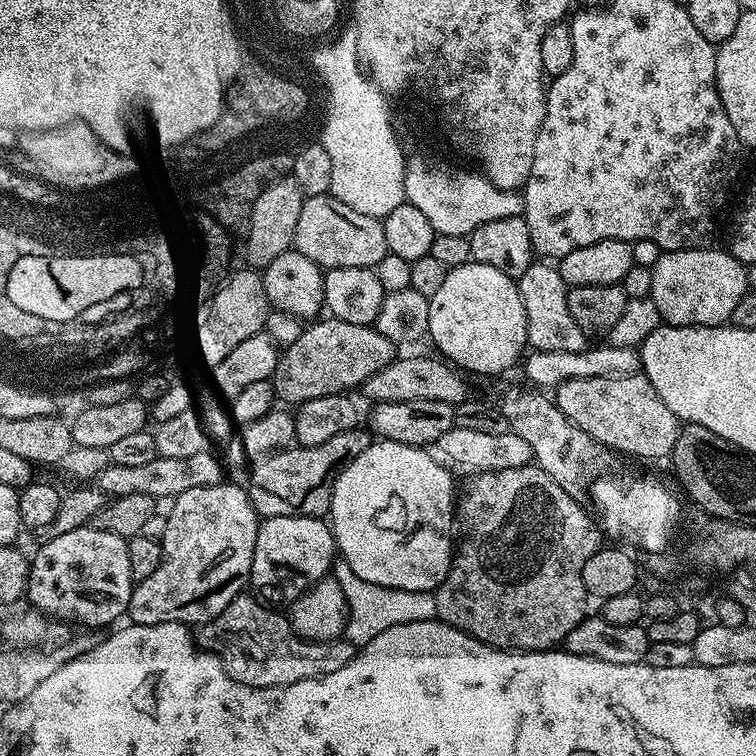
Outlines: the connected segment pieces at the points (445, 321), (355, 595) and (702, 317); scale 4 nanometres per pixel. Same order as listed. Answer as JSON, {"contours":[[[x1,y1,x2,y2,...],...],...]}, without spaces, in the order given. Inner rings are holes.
{"contours":[[[475,262,448,269,446,282,442,282,438,294,430,298,427,335,436,343,435,351,465,373,477,372,480,376,496,376,499,372,514,367,516,363,517,367,528,348,526,306,522,306,517,281,502,274,502,270,494,270,494,266]],[[340,562,335,565,334,579,345,592,349,611,347,631,368,632,369,637,382,634,382,630,390,630,390,626,402,626,406,622,426,622,437,619,436,598,430,592,415,592,414,590,394,590,386,586,374,586,374,582,366,582,350,570,350,566]],[[701,246,698,248,687,248,681,252,664,252,657,258,656,264,651,265,653,274,653,286,652,286,652,301,654,306,658,306,658,314,661,321,665,324,673,324,674,326,698,326,699,328,719,328,727,325,731,321,734,309,738,307,738,302,742,302,742,298,750,291,748,286,748,269,738,258,732,256,731,251,725,250,724,252,720,248,712,248,713,246]]]}

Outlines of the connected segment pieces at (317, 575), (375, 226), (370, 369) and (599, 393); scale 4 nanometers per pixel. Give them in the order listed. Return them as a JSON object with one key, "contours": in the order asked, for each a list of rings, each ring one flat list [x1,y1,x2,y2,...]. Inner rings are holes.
{"contours":[[[273,516,261,519,258,542,254,542,254,566,250,588,263,603,269,606,291,606,304,592,312,588,333,571,338,560,336,540,331,527,318,516]],[[331,194,309,195,305,199,298,217,294,248,324,270,346,266,375,268,384,256,389,255,383,223,370,214,358,214,358,210,346,206,346,202]],[[335,318,317,319,292,345,288,352,282,356,282,372,284,368,284,390,282,386,282,396,289,400,293,406,301,406,310,399,322,398,324,395,338,395,340,393,351,393,359,389,374,374,386,366,390,366,392,361,397,359,397,345,388,337,384,337,375,326,367,324,351,324,342,322]],[[637,374,634,376,615,376,614,378,574,378,570,382,562,382,554,390,554,399,558,410,578,426,590,438,603,445,606,450,612,448,616,452,621,452,624,456,633,456,636,460,664,460,667,461,674,450,674,442,678,442,682,422,658,398,658,390,648,381,647,376]]]}

